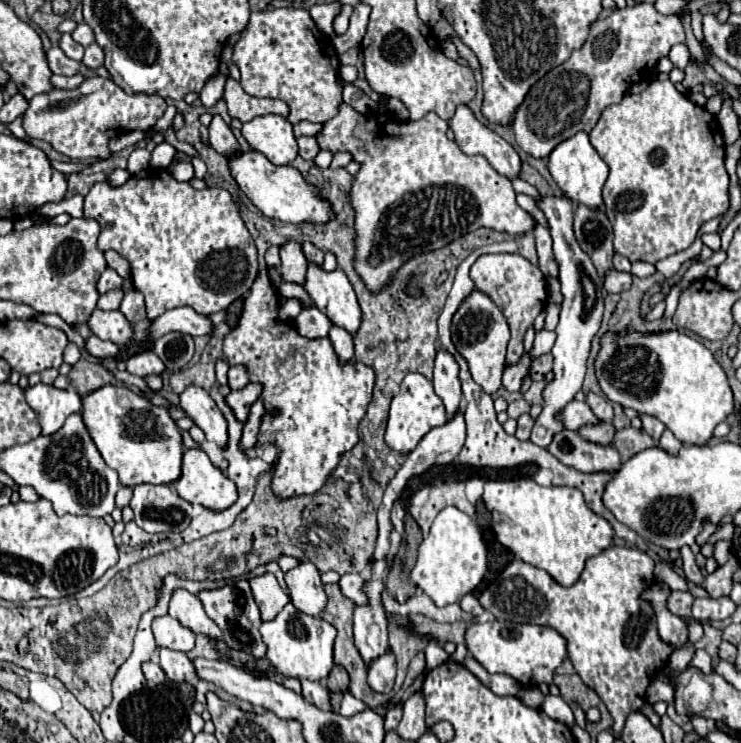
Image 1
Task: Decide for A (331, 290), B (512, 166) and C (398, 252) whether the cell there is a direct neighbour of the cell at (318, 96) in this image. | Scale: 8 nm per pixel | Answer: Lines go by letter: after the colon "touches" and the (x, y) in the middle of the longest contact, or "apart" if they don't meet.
A: apart
B: apart
C: touches (335, 113)

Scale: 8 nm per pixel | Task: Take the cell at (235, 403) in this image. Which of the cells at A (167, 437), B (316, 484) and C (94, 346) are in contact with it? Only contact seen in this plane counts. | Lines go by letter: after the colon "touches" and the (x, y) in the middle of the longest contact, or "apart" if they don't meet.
A: apart
B: touches (259, 386)
C: apart

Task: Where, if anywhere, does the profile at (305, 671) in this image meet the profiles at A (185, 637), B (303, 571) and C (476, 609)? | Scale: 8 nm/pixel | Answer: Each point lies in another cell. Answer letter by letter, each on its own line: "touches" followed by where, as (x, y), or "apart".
A: apart
B: touches (303, 611)
C: apart

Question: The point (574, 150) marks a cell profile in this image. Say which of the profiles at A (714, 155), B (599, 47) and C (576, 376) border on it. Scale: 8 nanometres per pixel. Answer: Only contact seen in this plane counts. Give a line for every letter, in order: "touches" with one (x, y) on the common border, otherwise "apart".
A: touches (606, 165)
B: touches (566, 138)
C: touches (569, 198)

